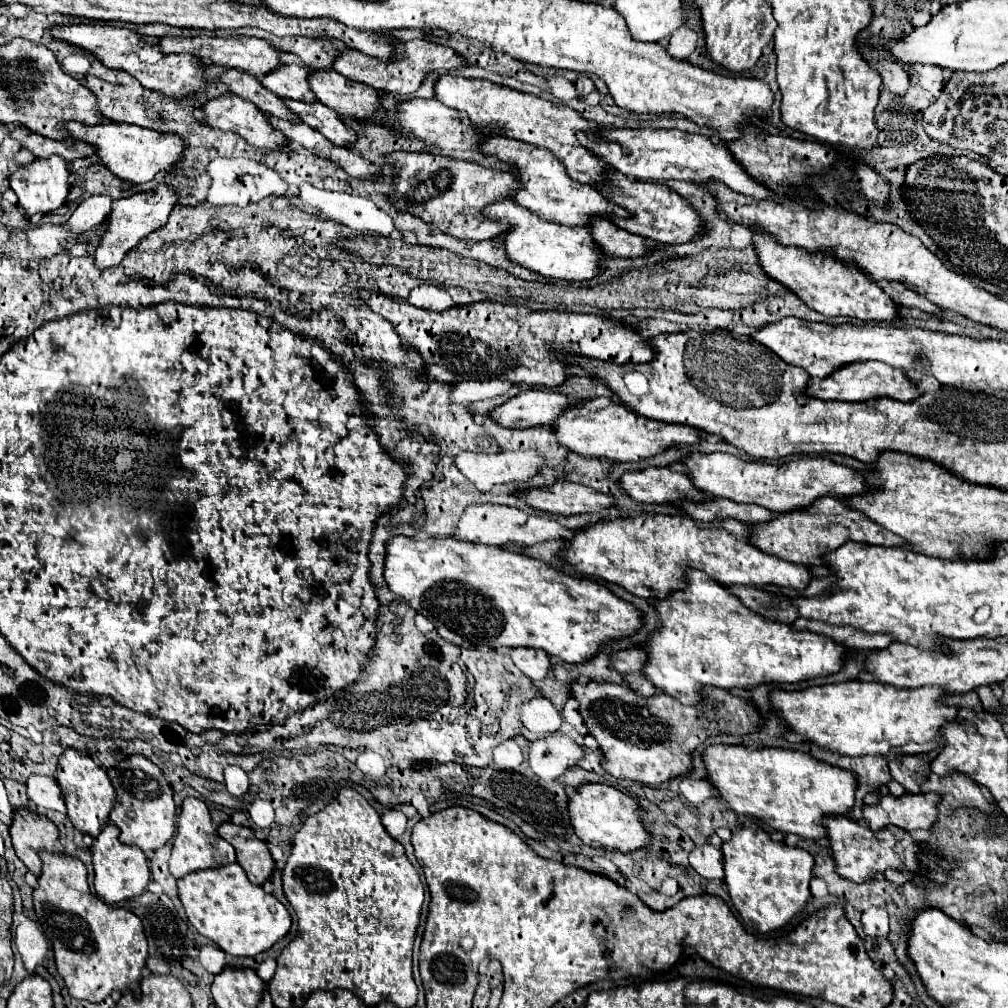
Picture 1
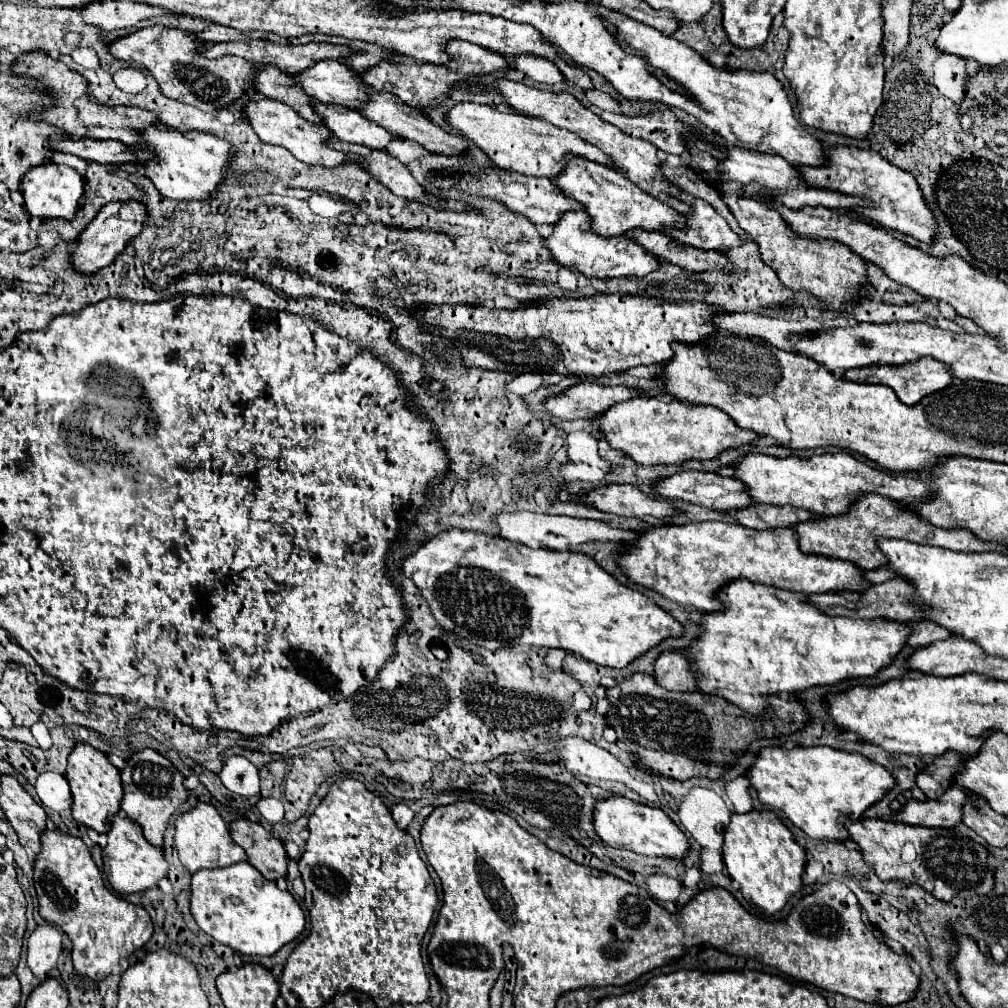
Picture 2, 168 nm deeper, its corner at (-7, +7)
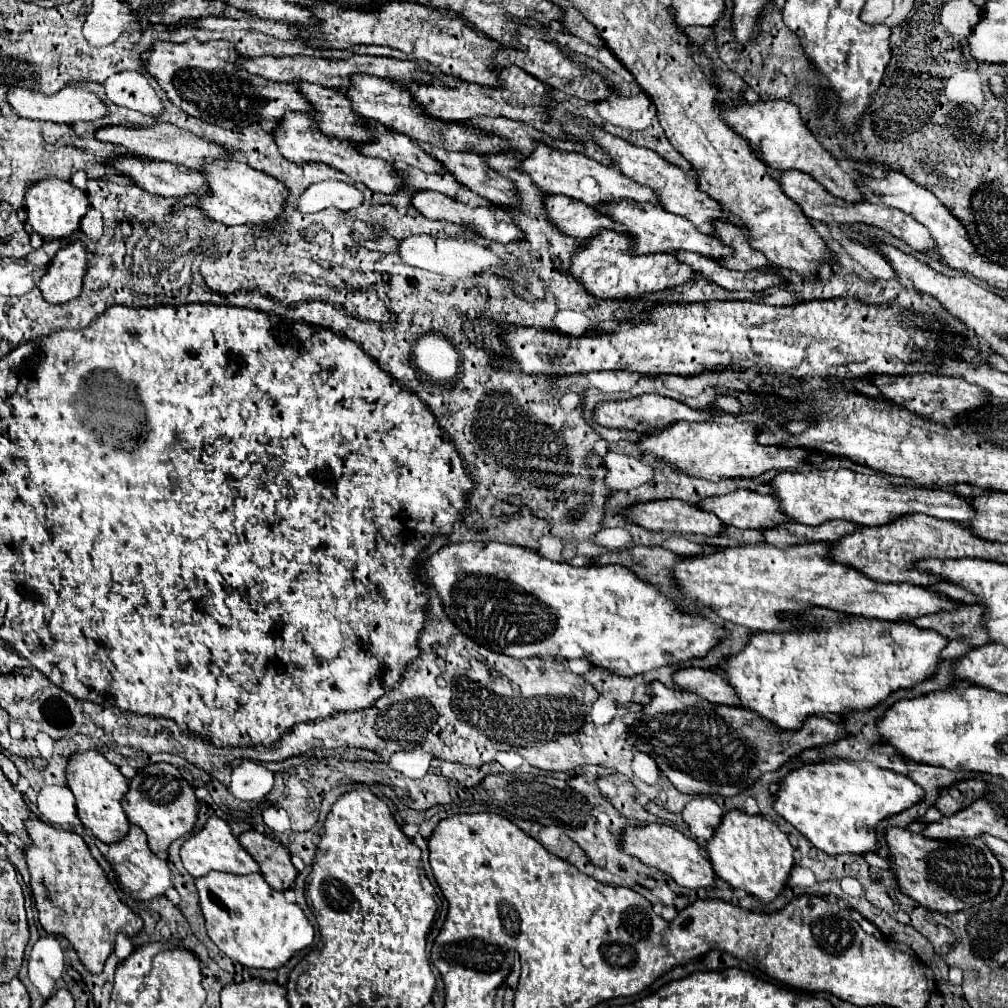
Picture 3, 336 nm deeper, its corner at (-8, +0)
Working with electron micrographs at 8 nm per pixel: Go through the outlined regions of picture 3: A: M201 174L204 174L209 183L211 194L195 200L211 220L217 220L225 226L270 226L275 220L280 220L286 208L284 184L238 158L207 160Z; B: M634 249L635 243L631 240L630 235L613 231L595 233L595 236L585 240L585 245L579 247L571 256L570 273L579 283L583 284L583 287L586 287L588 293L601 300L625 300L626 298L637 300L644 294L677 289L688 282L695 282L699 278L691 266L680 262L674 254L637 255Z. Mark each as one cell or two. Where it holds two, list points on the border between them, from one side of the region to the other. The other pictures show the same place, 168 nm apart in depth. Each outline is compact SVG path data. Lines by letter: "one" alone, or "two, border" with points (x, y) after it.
A: one
B: one

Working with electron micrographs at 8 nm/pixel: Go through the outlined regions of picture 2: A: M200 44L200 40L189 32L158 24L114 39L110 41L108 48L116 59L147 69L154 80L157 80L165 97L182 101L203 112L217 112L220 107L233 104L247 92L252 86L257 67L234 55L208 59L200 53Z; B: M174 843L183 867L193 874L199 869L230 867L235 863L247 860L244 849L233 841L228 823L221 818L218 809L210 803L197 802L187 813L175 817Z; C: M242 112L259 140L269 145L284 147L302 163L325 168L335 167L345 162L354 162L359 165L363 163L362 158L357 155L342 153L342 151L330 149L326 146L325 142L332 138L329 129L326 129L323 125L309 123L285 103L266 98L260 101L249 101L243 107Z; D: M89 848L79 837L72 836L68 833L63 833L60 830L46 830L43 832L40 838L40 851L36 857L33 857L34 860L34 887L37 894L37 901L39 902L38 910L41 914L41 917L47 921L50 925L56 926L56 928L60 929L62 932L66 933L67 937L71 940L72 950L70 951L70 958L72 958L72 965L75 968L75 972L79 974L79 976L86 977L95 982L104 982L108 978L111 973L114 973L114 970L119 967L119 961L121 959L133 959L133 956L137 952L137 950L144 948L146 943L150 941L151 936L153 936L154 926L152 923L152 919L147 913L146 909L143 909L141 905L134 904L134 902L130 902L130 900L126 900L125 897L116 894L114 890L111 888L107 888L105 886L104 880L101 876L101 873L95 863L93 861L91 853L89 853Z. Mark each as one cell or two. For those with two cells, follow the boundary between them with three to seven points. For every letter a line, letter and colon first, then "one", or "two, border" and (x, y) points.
A: one
B: one
C: one
D: one

